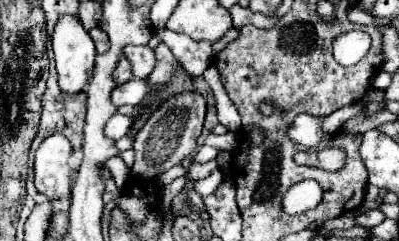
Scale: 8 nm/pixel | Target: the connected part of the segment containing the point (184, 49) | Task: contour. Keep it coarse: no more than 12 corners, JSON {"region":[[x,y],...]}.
{"region":[[166,27],[156,35],[186,73],[198,77],[214,55],[210,43],[196,43]]}

